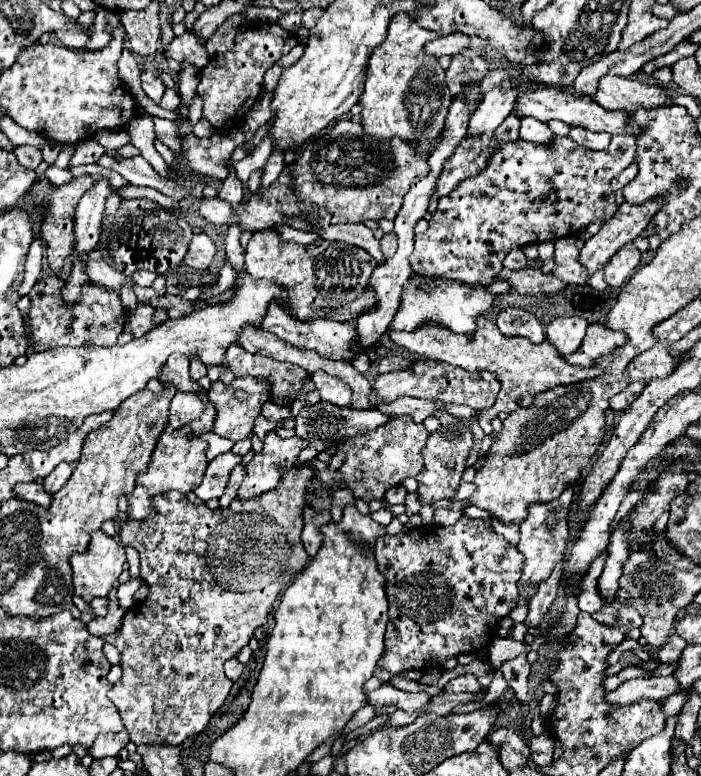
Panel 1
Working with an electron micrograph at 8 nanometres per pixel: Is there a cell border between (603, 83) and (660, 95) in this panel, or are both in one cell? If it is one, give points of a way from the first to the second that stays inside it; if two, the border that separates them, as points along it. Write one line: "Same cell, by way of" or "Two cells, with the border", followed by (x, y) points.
Same cell, by way of (631, 94)

